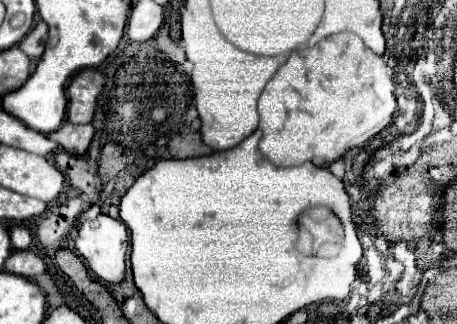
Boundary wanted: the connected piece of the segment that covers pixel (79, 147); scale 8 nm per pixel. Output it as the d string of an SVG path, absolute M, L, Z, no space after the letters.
M64 122L62 128L48 134L48 138L58 142L68 154L78 154L78 156L86 154L88 146L92 142L92 136L94 136L92 124L76 126L76 124L70 124L70 122Z

